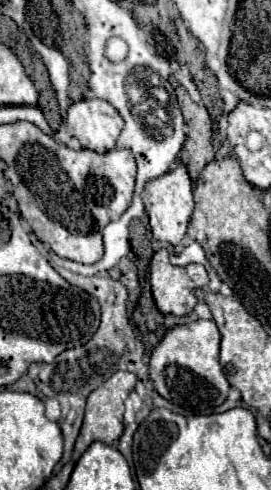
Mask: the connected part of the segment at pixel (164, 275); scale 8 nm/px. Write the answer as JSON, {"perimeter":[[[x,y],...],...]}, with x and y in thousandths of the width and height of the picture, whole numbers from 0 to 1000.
{"perimeter":[[[590,506],[554,531],[561,604],[598,641],[686,645],[731,616],[716,588],[753,588],[768,559],[738,539],[642,543],[620,522],[620,510]]]}

